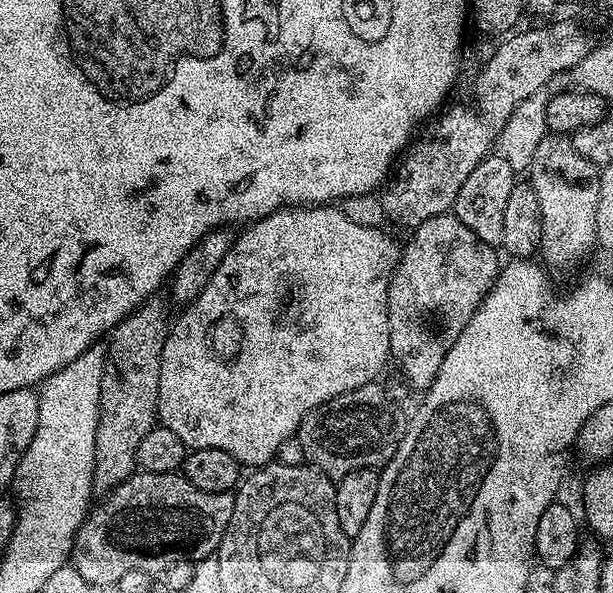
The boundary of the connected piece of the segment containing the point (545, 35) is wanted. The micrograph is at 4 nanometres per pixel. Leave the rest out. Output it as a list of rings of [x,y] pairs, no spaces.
[[[556,21],[533,25],[533,30],[524,30],[521,34],[509,33],[501,41],[505,42],[485,60],[484,67],[477,72],[476,95],[473,96],[472,102],[454,103],[453,101],[445,105],[419,131],[414,145],[403,159],[404,167],[402,167],[403,162],[399,167],[400,175],[398,175],[399,170],[395,175],[396,183],[394,183],[394,178],[394,181],[385,185],[378,194],[380,206],[390,221],[401,222],[402,225],[408,226],[407,228],[415,228],[421,226],[426,220],[430,220],[430,216],[449,213],[455,207],[456,197],[462,188],[462,183],[466,181],[466,176],[470,176],[470,172],[478,168],[483,158],[493,153],[500,133],[506,127],[506,122],[510,120],[511,113],[518,107],[518,104],[522,103],[526,97],[543,91],[554,74],[560,74],[563,70],[564,73],[570,72],[579,62],[586,60],[586,56],[593,48],[593,39],[588,39],[587,32],[576,22]]]

